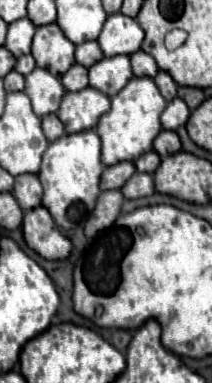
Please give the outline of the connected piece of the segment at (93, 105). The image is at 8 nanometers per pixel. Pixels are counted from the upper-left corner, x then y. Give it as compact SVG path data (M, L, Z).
M86 87L74 93L66 91L58 107L58 119L64 123L66 133L78 133L94 129L100 115L104 115L108 107L110 107L108 95L94 87Z

